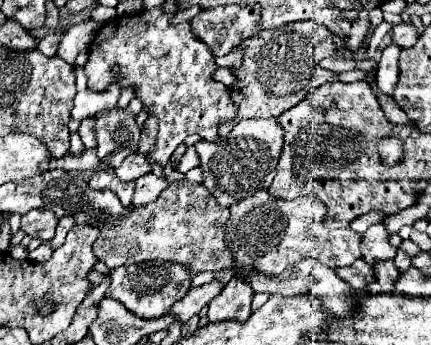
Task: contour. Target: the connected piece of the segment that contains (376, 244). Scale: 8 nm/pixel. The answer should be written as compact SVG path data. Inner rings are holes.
M371 225L363 233L363 237L361 237L361 255L369 265L395 257L397 249L389 243L389 235L391 233L385 229L385 225Z

